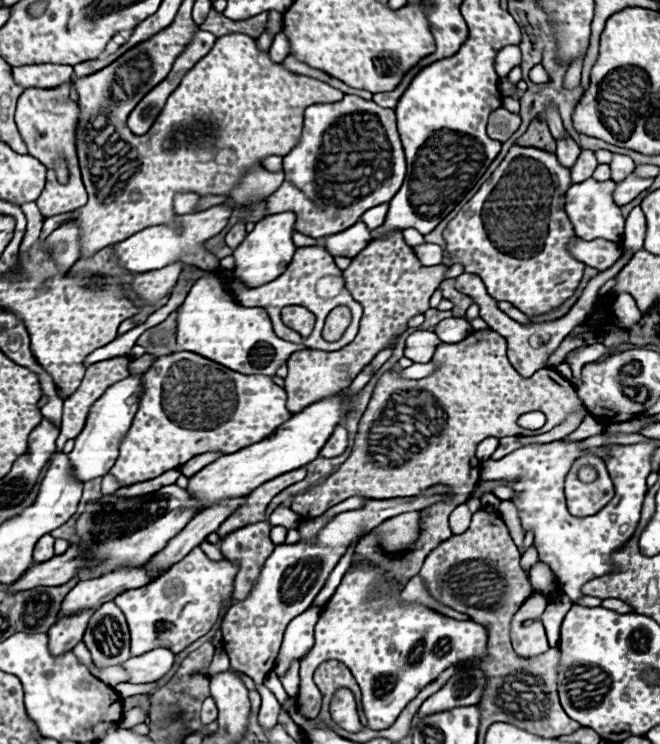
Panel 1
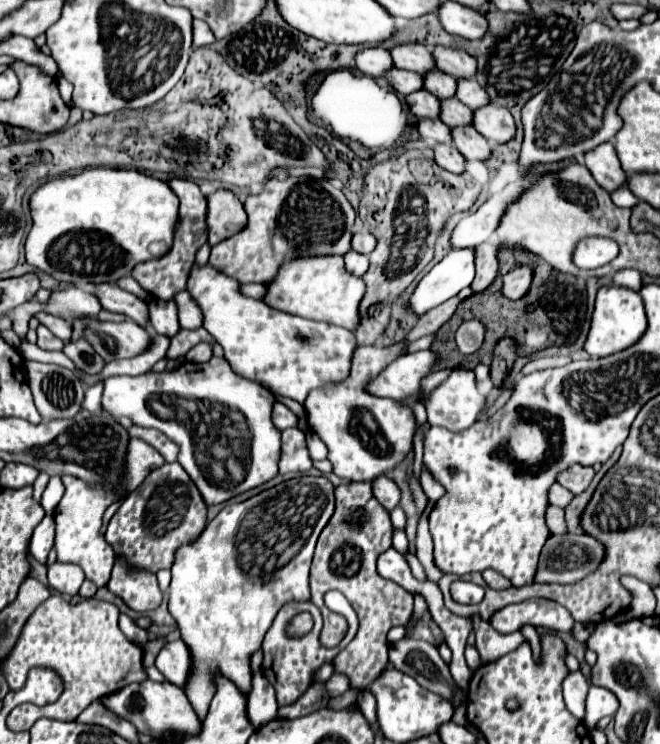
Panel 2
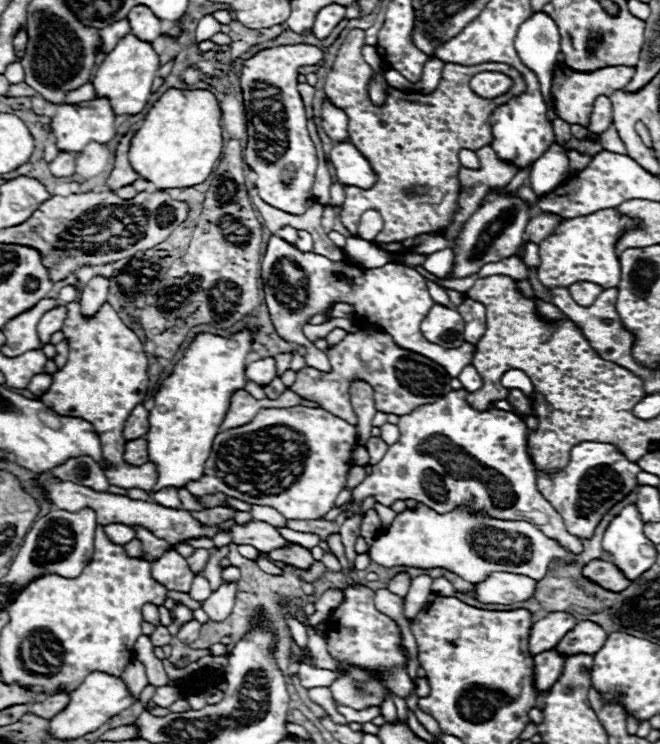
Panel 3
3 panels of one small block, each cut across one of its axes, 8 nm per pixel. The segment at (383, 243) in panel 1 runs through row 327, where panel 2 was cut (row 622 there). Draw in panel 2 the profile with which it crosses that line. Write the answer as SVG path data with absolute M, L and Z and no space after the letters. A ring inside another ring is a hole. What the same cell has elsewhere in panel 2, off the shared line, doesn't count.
M346 482L336 488L336 510L318 538L310 568L310 600L324 610L324 594L328 590L340 590L358 614L360 630L356 638L334 658L336 672L348 674L352 688L368 688L374 676L384 670L388 664L386 634L394 626L404 626L412 614L412 594L400 584L382 578L376 570L378 556L392 546L392 534L390 512L374 498L372 482Z

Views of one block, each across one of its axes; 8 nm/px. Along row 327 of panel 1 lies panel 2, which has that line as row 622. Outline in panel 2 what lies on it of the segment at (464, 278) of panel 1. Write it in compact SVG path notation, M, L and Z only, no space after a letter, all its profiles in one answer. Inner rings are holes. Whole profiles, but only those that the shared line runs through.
M534 598L520 604L504 606L490 618L490 626L502 634L516 632L522 624L548 626L552 630L570 632L574 628L574 618L564 606L546 598Z

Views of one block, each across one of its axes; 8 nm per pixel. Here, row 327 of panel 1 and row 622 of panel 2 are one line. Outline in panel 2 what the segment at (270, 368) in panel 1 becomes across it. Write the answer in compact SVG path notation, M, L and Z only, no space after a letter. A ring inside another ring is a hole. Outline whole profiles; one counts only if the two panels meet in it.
M298 476L244 502L224 506L198 540L176 550L168 606L182 640L190 644L194 672L184 690L202 720L214 696L214 674L222 672L248 694L250 654L262 646L274 616L292 600L310 598L308 576L314 546L332 512L332 482L324 476Z

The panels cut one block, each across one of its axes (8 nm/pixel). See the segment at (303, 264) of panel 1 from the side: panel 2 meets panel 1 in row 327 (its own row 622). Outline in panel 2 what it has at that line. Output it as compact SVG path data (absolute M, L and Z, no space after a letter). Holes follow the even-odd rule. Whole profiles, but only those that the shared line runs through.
M346 600L346 620L348 620L348 624L350 624L348 634L346 634L346 640L344 640L342 644L338 644L336 648L328 650L328 648L324 648L324 646L318 646L318 636L320 636L320 630L322 630L322 614L320 614L320 610L318 610L312 602L290 602L290 604L286 604L286 606L278 612L278 616L274 618L274 624L270 626L270 630L268 630L268 634L266 634L264 642L262 642L262 650L264 650L262 672L264 672L264 676L270 680L270 684L274 684L274 688L276 688L276 698L278 698L278 704L280 704L280 706L286 706L286 704L296 702L296 700L312 686L316 672L318 672L324 664L330 664L330 662L338 656L338 652L344 650L344 648L348 646L348 642L356 636L356 632L358 632L358 618L356 618L354 608L348 604L348 600ZM298 612L310 612L312 618L314 618L314 628L312 628L310 634L306 634L304 638L298 638L298 640L296 640L296 638L288 638L288 636L286 636L286 624L288 624L288 620L290 620L294 614L298 614Z

